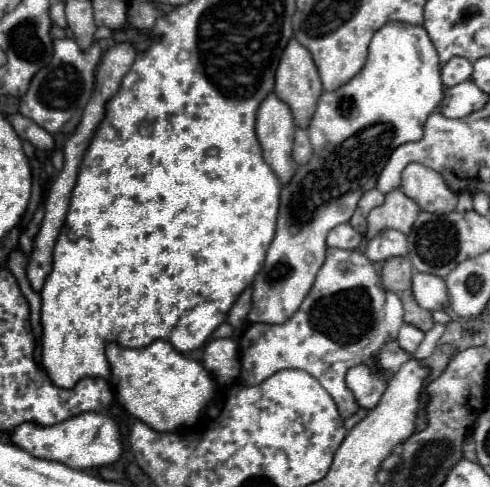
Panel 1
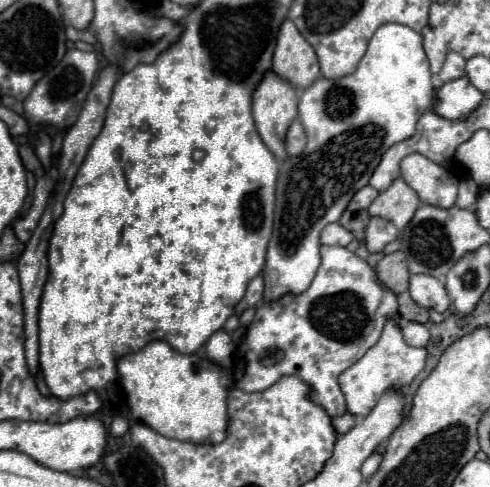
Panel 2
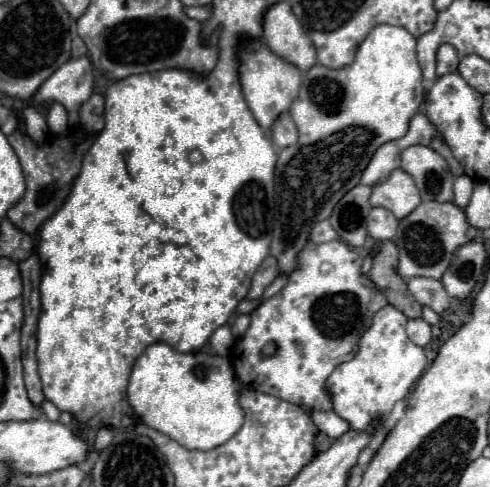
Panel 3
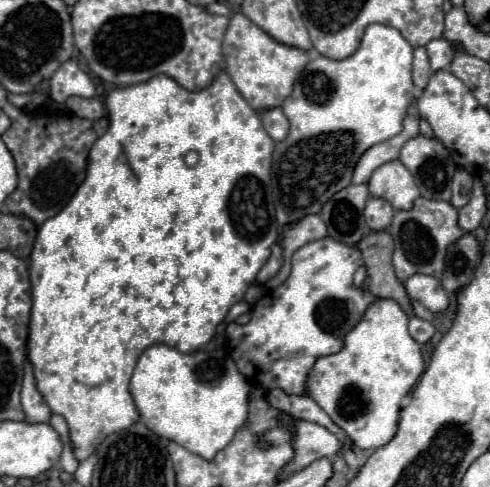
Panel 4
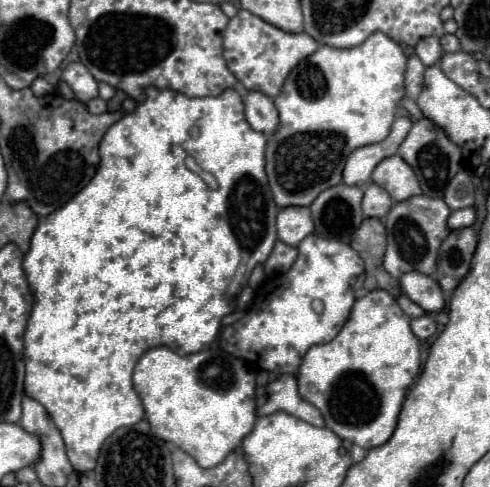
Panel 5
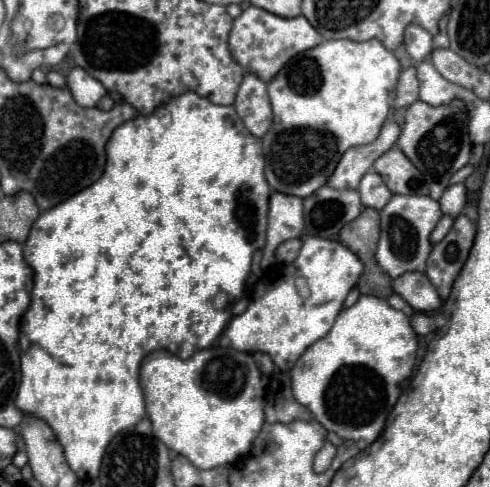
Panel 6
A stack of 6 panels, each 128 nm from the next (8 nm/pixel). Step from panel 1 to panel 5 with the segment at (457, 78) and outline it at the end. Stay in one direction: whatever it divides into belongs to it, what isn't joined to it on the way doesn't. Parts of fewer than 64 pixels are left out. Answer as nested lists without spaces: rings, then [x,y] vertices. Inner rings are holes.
[[[428,36],[428,38],[422,38],[416,46],[416,54],[420,56],[420,60],[426,64],[426,66],[432,66],[440,60],[440,56],[444,54],[442,46],[440,46],[440,38],[436,36]]]

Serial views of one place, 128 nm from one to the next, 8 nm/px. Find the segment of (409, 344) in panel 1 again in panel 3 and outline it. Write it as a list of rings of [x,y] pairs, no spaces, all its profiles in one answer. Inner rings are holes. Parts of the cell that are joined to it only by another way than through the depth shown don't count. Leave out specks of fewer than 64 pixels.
[[[414,318],[414,320],[408,320],[408,326],[406,326],[406,334],[408,338],[418,344],[418,346],[426,346],[432,338],[430,334],[430,324],[422,318]]]

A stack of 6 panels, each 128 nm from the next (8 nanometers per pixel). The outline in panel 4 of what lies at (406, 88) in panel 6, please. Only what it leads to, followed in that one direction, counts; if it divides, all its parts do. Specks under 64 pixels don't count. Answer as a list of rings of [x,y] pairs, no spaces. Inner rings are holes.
[[[416,48],[414,50],[414,84],[416,84],[416,88],[420,88],[420,90],[426,88],[430,74],[432,74],[432,68],[428,62],[426,48]]]

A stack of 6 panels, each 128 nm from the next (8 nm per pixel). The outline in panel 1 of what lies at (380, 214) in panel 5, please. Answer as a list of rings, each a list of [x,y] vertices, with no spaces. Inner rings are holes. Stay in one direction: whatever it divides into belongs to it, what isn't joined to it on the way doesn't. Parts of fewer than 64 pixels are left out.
[[[386,230],[376,238],[368,240],[366,256],[372,262],[382,262],[392,256],[408,256],[408,242],[406,236],[398,230]]]

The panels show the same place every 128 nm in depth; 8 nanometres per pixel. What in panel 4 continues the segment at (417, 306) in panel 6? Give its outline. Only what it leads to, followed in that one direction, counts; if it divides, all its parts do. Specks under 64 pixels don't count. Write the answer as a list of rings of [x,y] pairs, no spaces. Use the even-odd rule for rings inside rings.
[[[410,276],[406,280],[406,292],[412,300],[422,302],[432,312],[442,312],[448,308],[448,294],[440,280],[434,276]]]

